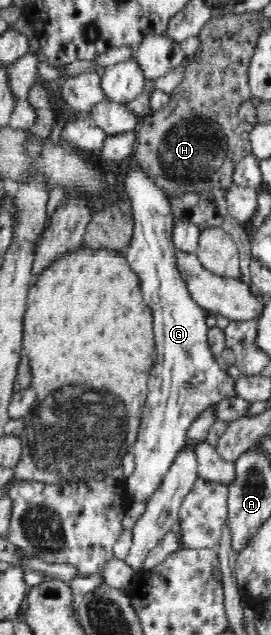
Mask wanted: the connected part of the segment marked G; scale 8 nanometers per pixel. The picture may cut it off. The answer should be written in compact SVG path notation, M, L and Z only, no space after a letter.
M130 170L124 176L122 184L130 208L133 211L134 229L128 247L124 255L129 261L130 268L138 276L141 291L145 303L152 311L152 330L155 338L155 354L153 355L153 366L150 371L147 384L148 394L144 408L142 408L141 423L137 440L134 444L134 461L136 463L134 474L126 482L126 491L131 501L138 504L146 504L156 492L168 470L174 464L180 451L187 444L186 433L190 430L192 423L220 400L234 397L233 371L222 371L215 361L215 354L211 351L208 343L208 326L206 317L208 312L198 306L189 293L187 282L183 279L175 256L175 244L173 243L174 213L170 206L167 194L150 179L142 170Z

